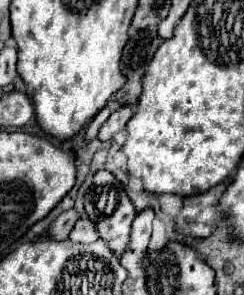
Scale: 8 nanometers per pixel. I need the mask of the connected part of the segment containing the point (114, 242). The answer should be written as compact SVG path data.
M121 184L117 186L117 190L119 190L119 204L111 216L97 214L97 208L95 208L93 200L89 198L89 194L85 196L85 212L91 220L95 220L97 228L99 228L99 238L107 242L109 250L115 254L121 254L127 248L127 240L131 234L131 222L135 220L137 212Z

